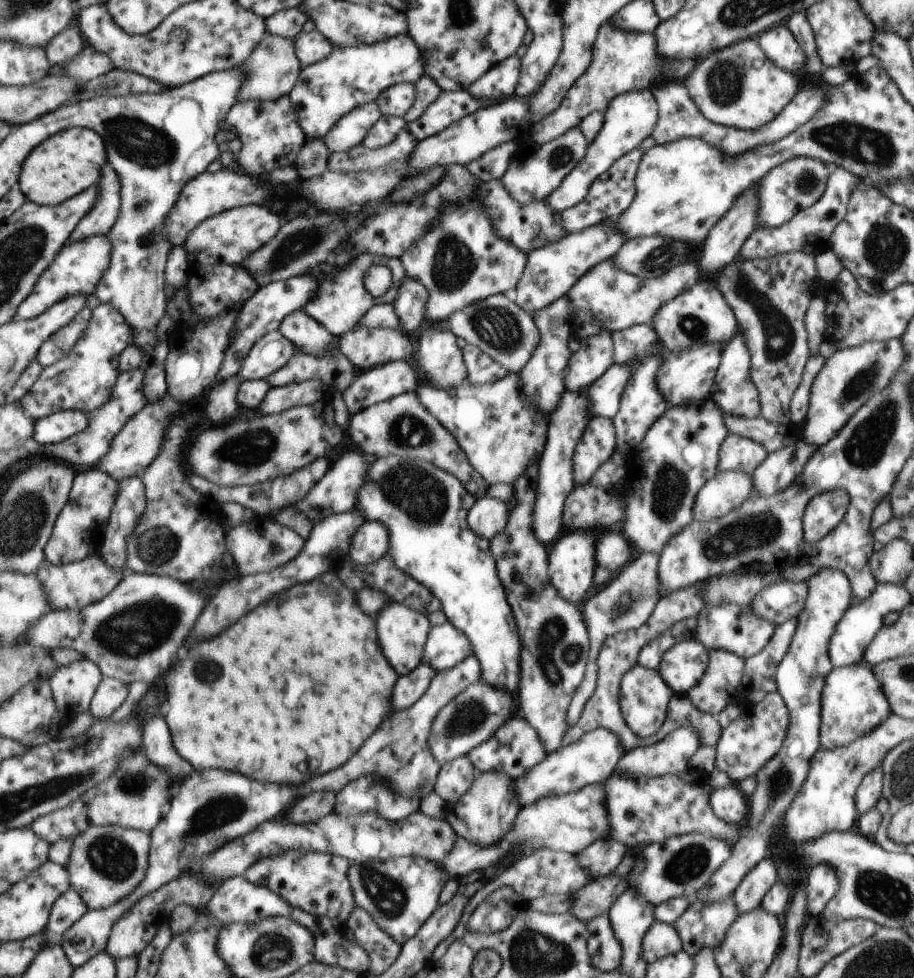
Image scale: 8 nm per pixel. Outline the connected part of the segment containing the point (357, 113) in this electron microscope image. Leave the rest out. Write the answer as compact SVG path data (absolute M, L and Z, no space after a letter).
M369 102L364 106L357 106L356 109L346 114L326 136L332 153L348 152L353 146L358 146L365 141L366 136L373 126L381 120L380 107L376 102Z

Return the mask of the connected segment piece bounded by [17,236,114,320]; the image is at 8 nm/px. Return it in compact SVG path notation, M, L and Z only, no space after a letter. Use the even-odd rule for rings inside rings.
M94 236L82 242L74 242L70 246L66 245L56 258L56 262L50 266L50 270L46 270L46 274L40 278L34 294L22 303L17 318L34 320L70 296L97 294L100 282L112 266L112 258L114 258L114 242L109 236Z

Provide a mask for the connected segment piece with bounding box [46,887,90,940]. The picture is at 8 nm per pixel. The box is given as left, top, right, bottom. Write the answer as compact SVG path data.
M72 887L54 907L47 934L60 940L90 910L86 899Z

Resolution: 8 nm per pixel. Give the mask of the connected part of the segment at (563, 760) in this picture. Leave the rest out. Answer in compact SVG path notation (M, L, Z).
M604 729L588 731L572 744L561 746L560 749L547 754L545 760L538 762L533 770L528 770L526 776L512 779L514 794L518 798L520 808L524 808L546 796L562 796L585 786L600 784L610 778L624 756L624 748L618 735Z

